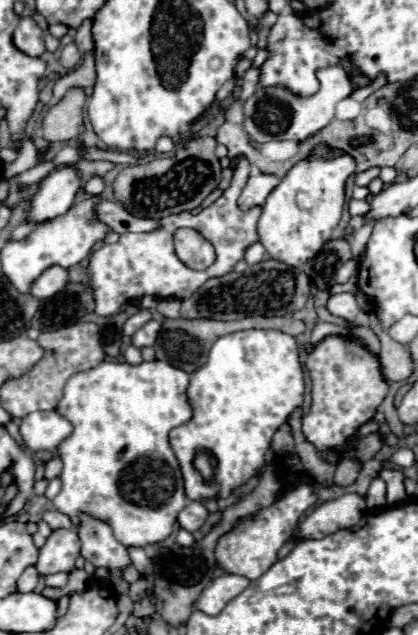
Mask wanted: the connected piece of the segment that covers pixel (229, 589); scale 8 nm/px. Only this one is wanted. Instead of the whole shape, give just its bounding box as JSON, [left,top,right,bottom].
[200,574,250,616]

